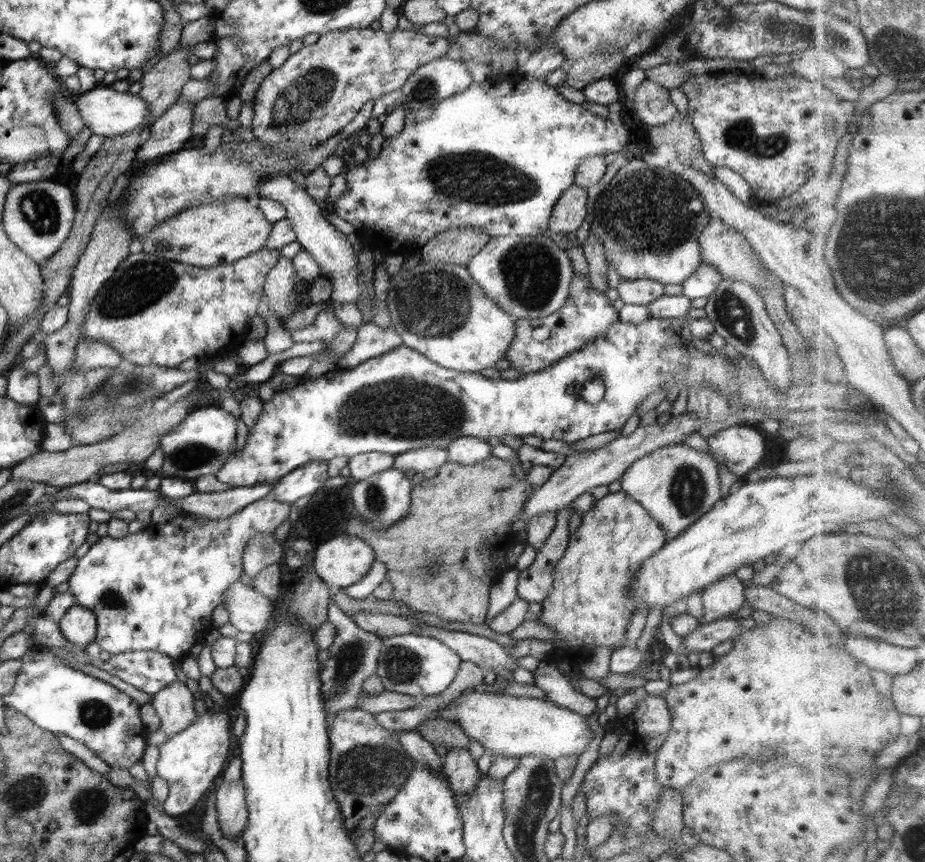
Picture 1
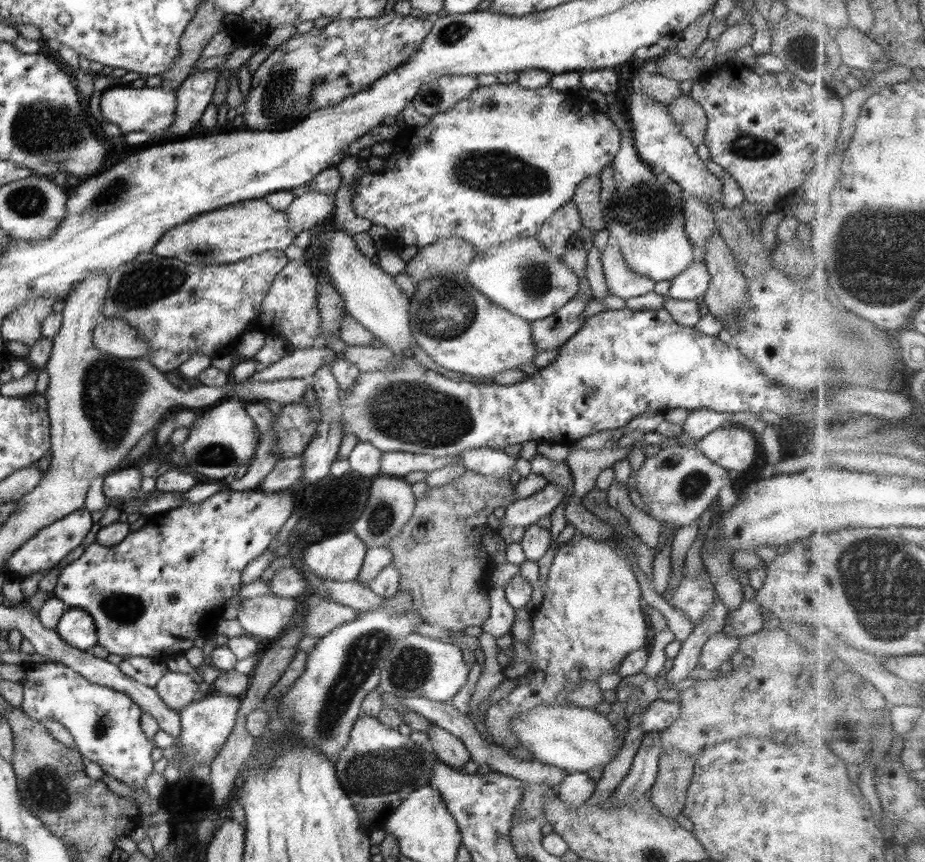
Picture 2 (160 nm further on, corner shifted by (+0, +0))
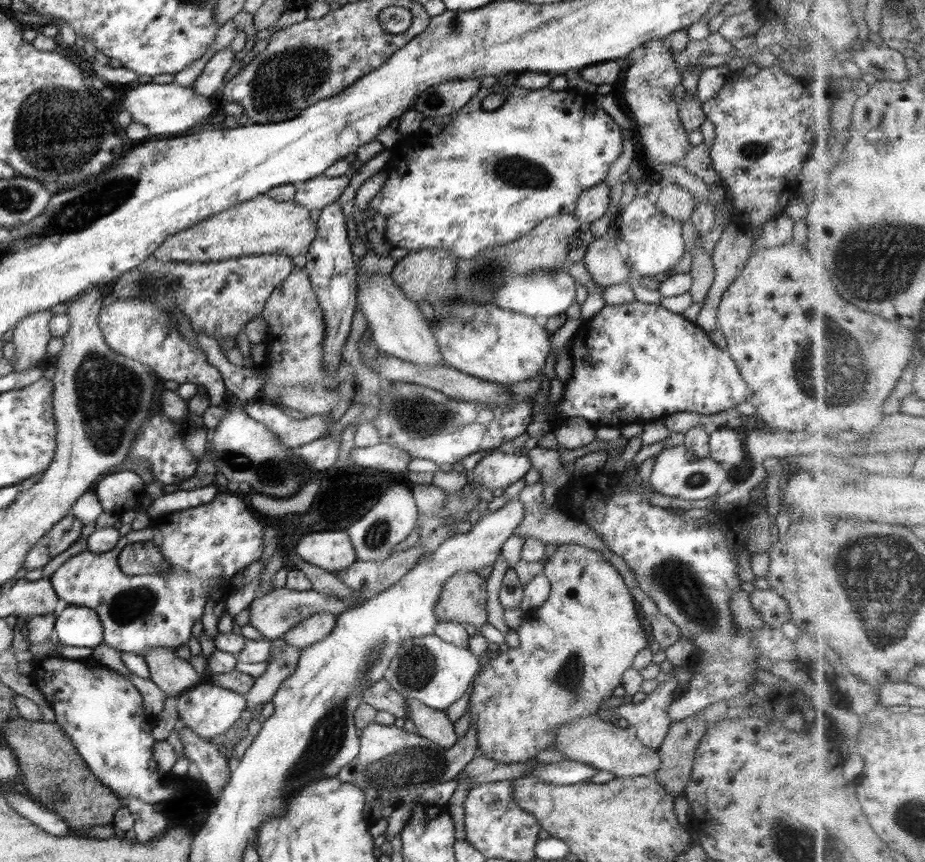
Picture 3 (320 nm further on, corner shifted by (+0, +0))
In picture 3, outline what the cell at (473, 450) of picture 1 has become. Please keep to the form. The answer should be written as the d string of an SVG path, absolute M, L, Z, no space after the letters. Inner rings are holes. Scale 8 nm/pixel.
M492 450L472 469L472 480L475 485L482 485L493 492L499 488L505 490L510 484L524 477L532 467L526 454Z

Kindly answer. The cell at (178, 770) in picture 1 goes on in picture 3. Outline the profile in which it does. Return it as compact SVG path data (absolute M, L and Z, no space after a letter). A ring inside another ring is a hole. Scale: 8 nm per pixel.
M200 683L182 693L177 699L180 722L192 729L200 738L209 738L229 731L240 715L248 708L245 695L225 689L217 684Z

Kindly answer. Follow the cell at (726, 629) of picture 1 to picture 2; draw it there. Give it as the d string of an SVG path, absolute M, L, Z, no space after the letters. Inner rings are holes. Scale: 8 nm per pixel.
M754 598L743 600L738 610L729 612L722 632L728 636L738 636L738 638L750 634L759 633L764 628L764 607Z

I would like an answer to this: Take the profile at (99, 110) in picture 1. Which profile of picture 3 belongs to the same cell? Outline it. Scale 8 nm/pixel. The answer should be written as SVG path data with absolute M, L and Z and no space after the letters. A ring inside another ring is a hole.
M140 84L137 88L131 88L120 100L120 108L126 109L132 114L132 120L145 124L152 134L182 134L192 126L202 124L217 105L211 98L204 98L196 94L194 90L178 84Z

